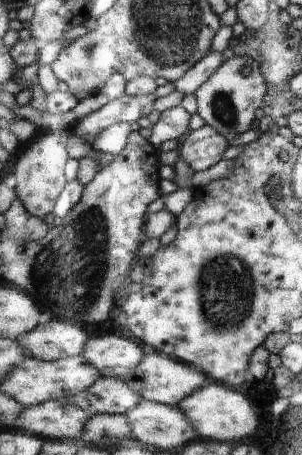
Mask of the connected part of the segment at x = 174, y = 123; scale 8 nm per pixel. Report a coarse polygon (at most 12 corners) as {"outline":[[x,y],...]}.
{"outline":[[182,106],[161,114],[152,143],[160,149],[168,139],[180,141],[190,133]]}

